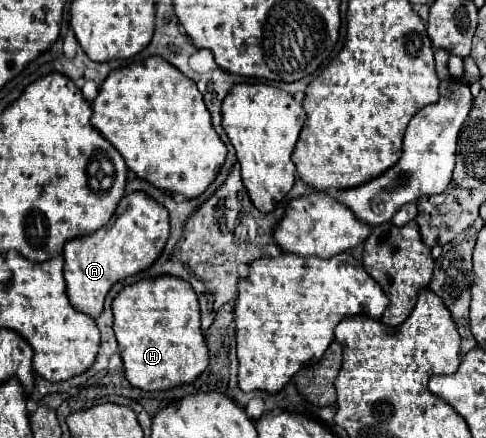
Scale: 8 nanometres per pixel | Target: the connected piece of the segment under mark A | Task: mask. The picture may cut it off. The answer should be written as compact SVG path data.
M133 191L123 195L117 205L115 215L109 223L87 237L69 239L63 247L65 257L65 283L71 305L91 317L99 317L103 309L103 299L111 285L127 275L135 275L147 269L161 253L169 237L169 215L167 209L145 195L143 191Z

